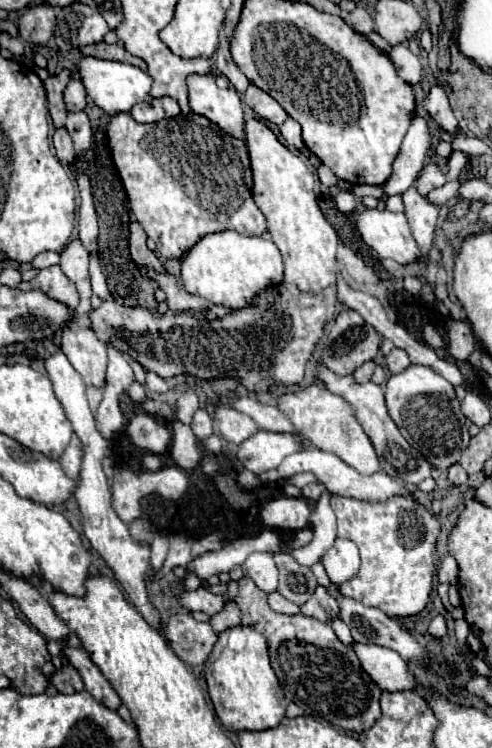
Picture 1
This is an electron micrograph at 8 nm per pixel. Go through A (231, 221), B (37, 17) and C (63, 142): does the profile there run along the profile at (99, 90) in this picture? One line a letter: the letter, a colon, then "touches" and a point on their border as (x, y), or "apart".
A: touches (119, 113)
B: apart
C: apart

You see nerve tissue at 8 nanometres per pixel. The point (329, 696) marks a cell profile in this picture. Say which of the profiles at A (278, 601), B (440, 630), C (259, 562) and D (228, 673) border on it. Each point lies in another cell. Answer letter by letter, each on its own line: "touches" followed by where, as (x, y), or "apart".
A: touches (277, 611)
B: apart
C: touches (256, 584)
D: touches (269, 659)

